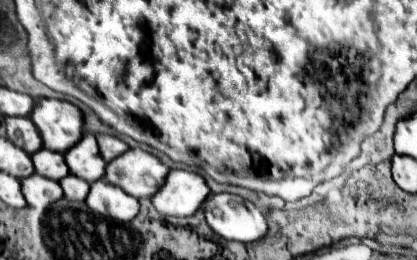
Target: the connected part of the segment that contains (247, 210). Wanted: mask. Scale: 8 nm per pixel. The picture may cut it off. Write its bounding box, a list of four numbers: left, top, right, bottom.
[204,194,268,242]

